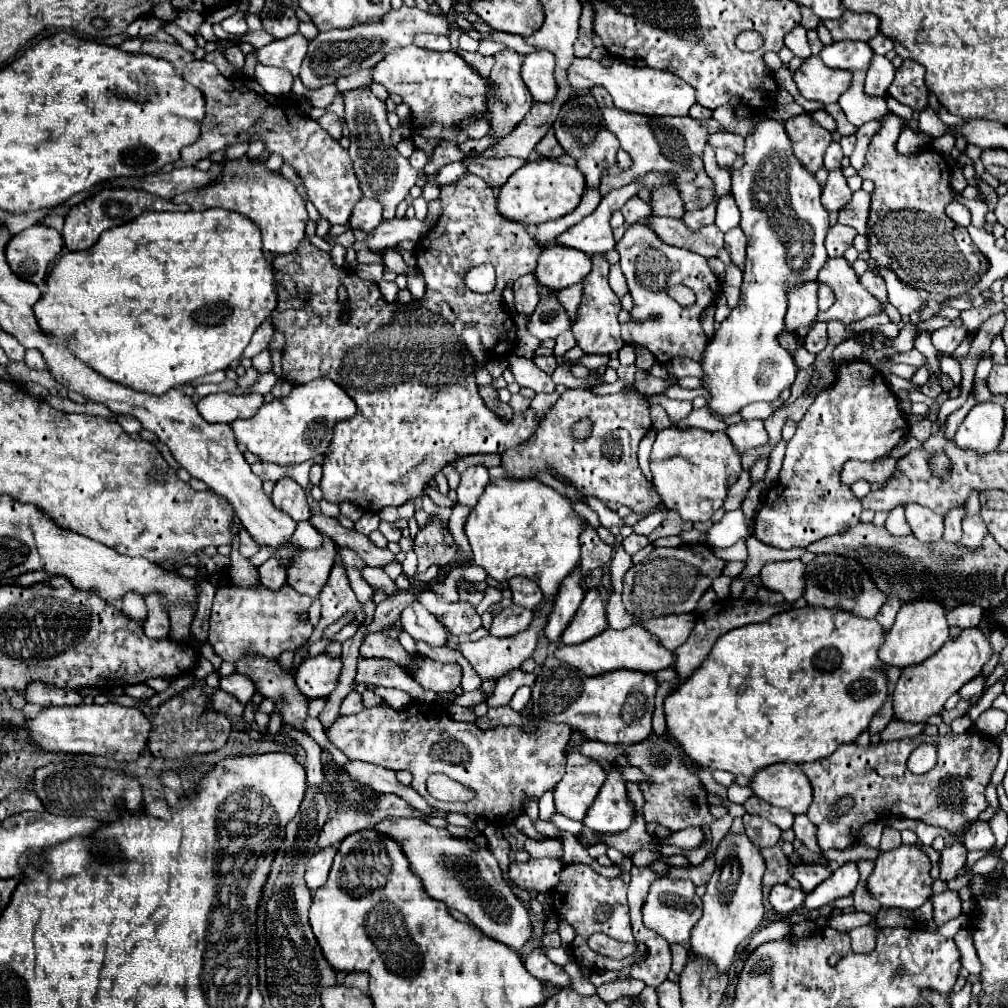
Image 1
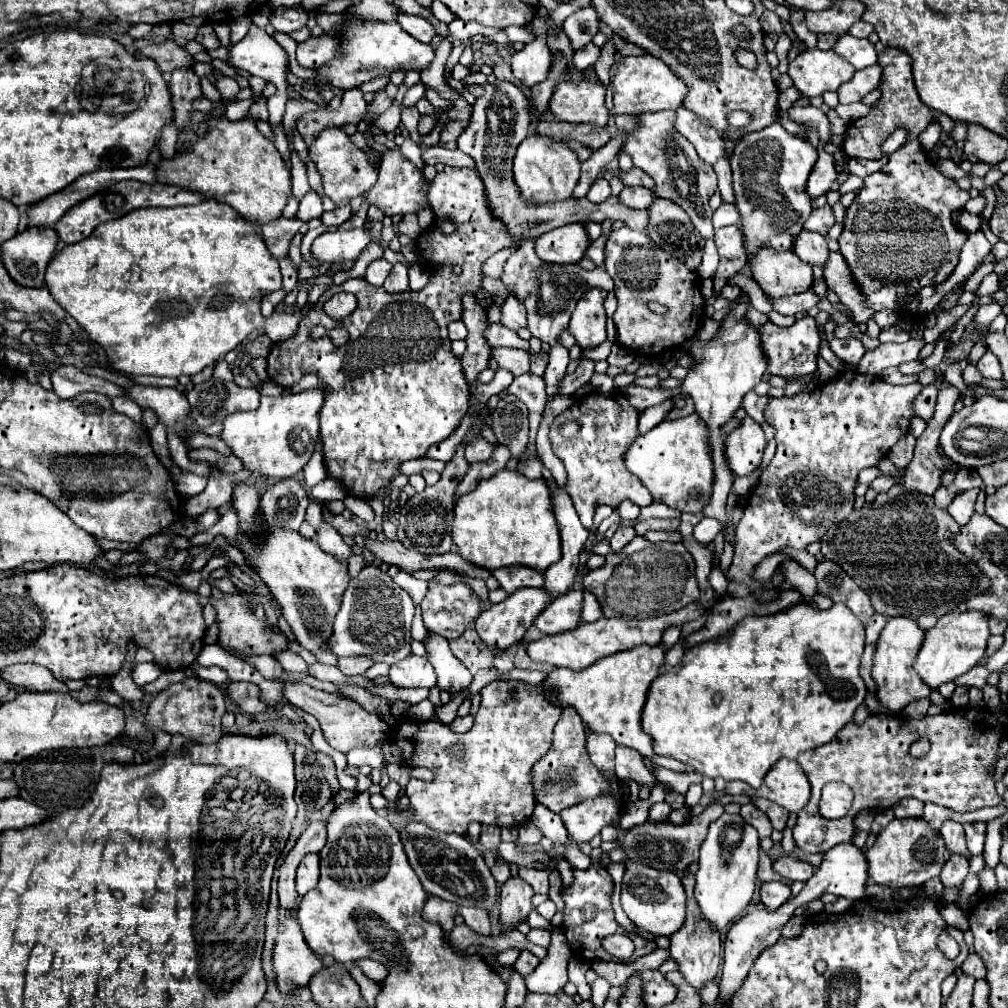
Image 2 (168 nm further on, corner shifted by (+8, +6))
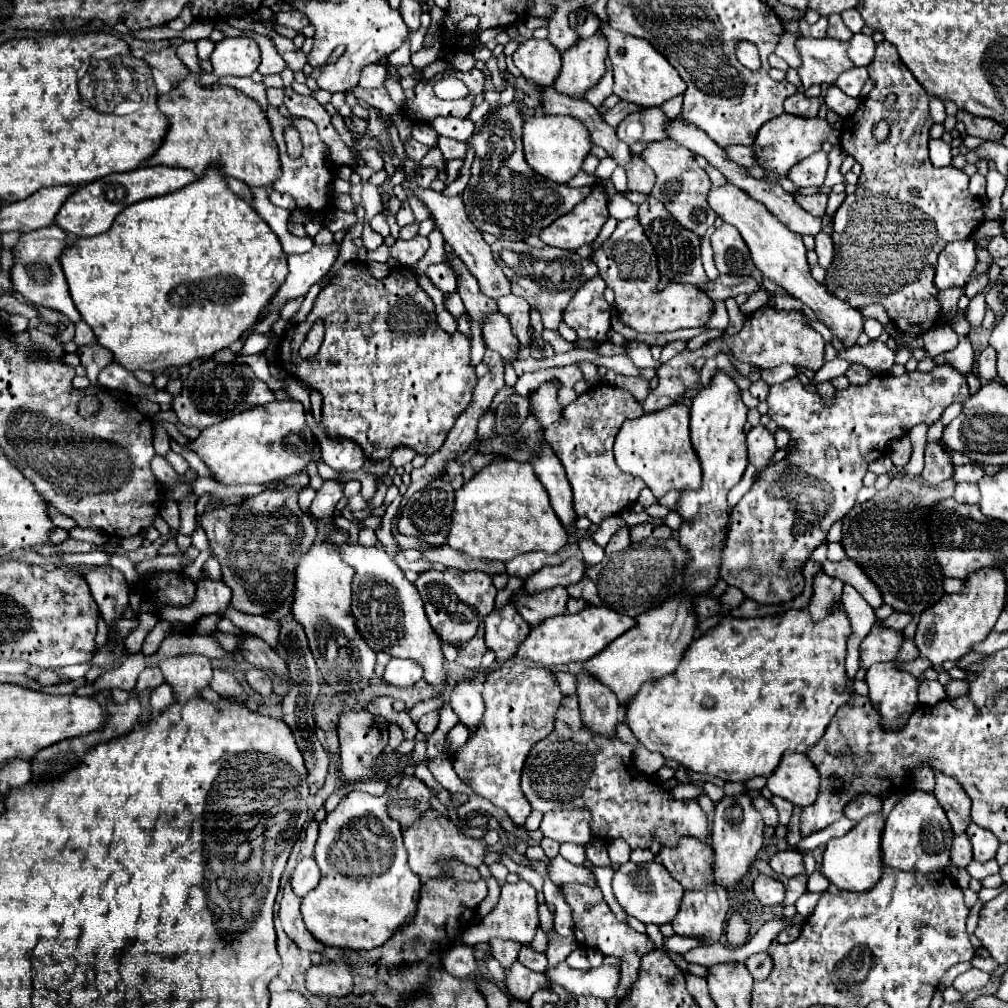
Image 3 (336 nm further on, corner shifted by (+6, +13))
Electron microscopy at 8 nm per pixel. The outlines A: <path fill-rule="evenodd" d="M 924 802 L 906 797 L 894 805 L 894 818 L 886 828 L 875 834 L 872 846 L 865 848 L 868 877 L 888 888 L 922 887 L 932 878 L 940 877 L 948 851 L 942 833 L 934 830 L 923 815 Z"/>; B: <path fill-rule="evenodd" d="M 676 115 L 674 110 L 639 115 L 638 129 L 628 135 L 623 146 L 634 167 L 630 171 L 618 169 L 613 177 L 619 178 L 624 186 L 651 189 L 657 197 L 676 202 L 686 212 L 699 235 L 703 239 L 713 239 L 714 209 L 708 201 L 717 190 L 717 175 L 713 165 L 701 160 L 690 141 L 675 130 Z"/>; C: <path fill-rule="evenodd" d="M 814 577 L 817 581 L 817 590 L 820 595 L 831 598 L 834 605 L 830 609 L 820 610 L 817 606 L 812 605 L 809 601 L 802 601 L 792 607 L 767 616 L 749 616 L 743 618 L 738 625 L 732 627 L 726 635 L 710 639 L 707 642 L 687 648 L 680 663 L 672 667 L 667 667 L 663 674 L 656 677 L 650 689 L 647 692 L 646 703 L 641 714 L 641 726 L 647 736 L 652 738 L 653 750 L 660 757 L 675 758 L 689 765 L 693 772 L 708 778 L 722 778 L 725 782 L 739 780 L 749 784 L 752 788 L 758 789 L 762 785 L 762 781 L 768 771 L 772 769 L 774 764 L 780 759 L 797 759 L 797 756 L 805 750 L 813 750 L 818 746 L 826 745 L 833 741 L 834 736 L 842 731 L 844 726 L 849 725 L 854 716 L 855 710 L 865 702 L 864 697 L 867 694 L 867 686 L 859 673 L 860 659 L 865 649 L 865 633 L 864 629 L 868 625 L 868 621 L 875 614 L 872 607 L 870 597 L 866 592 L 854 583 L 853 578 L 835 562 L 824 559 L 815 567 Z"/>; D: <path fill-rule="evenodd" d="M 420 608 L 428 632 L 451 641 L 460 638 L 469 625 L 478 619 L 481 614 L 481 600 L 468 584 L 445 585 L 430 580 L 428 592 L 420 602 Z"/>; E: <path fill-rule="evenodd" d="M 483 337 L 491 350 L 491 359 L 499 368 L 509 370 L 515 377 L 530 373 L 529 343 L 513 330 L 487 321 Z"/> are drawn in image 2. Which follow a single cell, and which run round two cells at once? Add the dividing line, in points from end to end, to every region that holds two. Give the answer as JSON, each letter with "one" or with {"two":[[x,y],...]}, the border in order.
{"A":{"two":[[923,816],[909,817],[895,817]]},"B":{"two":[[634,167],[640,168],[654,182],[654,189]]},"C":{"two":[[834,603],[838,601],[843,603],[865,626]]},"D":"one","E":{"two":[[491,351],[498,346],[514,346],[528,351]]}}

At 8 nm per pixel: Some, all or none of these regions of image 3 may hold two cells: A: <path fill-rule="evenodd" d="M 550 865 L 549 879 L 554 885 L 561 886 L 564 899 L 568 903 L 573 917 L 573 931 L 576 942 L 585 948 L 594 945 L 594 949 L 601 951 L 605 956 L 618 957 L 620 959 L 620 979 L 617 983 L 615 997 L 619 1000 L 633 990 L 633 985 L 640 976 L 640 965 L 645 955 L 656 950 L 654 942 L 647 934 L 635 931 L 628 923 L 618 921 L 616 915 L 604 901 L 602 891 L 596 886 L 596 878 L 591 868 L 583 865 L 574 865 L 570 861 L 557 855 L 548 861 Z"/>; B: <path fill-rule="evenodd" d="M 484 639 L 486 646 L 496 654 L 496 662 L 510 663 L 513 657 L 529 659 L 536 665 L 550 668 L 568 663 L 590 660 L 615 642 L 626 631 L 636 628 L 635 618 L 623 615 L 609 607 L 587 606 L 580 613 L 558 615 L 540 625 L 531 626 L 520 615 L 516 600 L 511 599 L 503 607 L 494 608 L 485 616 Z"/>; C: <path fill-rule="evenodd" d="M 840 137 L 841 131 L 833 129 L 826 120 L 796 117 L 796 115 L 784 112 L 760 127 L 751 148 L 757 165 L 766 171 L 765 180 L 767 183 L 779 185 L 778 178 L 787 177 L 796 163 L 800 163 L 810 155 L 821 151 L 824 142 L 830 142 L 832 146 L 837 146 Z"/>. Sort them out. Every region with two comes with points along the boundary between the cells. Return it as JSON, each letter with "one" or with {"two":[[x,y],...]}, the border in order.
{"A":{"two":[[595,885],[569,882],[561,886]]},"B":{"two":[[531,626],[526,638],[517,647],[514,656]]},"C":"one"}

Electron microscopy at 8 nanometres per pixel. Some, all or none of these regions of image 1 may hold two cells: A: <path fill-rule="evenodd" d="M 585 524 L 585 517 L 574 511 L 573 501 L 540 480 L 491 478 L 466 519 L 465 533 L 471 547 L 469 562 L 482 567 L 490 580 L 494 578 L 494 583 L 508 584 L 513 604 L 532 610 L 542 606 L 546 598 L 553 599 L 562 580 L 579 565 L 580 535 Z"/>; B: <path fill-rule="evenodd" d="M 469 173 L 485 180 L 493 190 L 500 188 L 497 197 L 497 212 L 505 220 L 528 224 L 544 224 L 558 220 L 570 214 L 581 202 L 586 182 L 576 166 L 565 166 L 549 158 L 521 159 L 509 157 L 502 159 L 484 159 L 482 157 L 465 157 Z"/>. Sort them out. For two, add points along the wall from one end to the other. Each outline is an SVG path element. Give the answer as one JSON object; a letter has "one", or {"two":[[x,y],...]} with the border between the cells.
{"A":{"two":[[505,582],[516,575],[523,575],[537,582],[543,596],[538,605]]},"B":{"two":[[532,159],[516,169],[500,188]]}}

